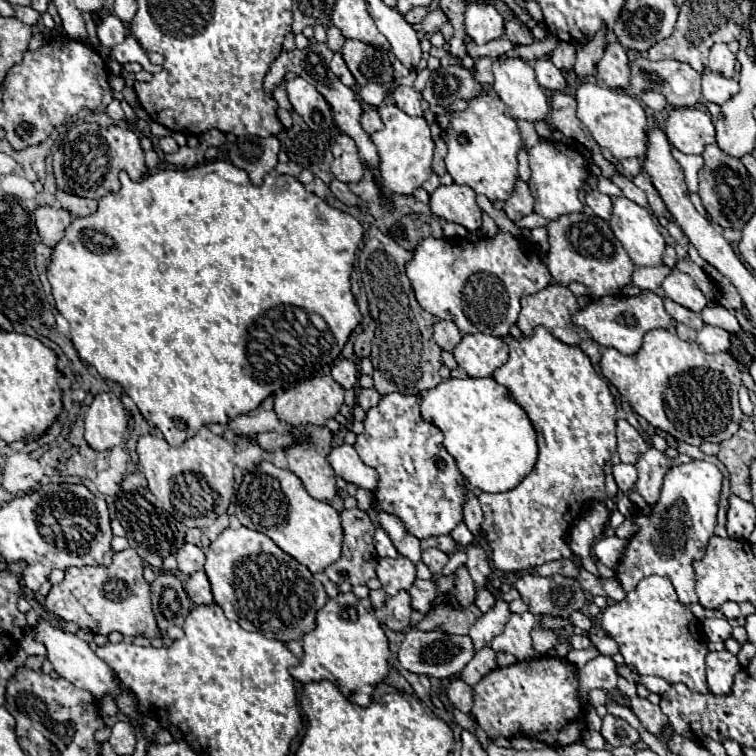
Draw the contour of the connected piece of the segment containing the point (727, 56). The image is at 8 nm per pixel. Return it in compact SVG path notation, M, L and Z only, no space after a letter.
M718 45L710 49L708 65L712 71L722 73L724 77L734 77L734 63L736 63L736 55L728 49L728 45Z

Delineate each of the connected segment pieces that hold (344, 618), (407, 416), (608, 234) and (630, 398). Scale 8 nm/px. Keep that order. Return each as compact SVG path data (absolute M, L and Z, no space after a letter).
M340 593L316 613L316 625L302 637L304 655L300 665L290 667L290 675L300 683L328 679L338 685L348 701L366 707L374 685L388 675L388 639L372 615L370 599L358 599L354 593Z
M384 395L376 407L366 411L364 431L358 435L354 449L378 473L376 509L400 517L414 537L446 535L464 519L466 479L458 471L456 459L442 445L442 431L422 419L420 395Z
M570 213L562 215L548 223L548 237L550 237L550 249L546 255L546 267L552 275L552 279L560 285L570 285L574 281L584 283L592 297L604 297L604 295L618 295L622 287L630 285L630 277L634 271L634 263L626 255L620 241L614 237L610 225L588 213Z
M656 329L644 335L644 343L636 355L622 355L614 347L604 349L600 367L602 375L630 403L634 413L678 441L690 445L704 441L722 443L740 427L740 365L726 351L708 355L694 341L688 343L668 329Z

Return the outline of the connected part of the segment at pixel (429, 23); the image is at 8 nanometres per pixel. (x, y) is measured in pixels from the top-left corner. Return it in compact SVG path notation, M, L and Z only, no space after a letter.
M442 9L430 11L430 13L424 17L424 21L420 23L420 31L424 31L424 33L436 33L446 19L448 19L448 17L442 13Z

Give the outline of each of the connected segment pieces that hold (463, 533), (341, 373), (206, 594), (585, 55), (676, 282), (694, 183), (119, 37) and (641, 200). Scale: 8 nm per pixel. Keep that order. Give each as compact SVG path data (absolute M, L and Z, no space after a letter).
M460 523L450 535L452 535L452 539L454 539L460 547L466 547L466 545L470 545L470 543L474 541L474 535L468 531L468 527L466 527L464 523Z
M344 357L344 359L338 359L334 365L332 365L332 377L344 387L344 389L350 389L358 383L358 365L356 365L356 359L354 357Z
M196 571L194 575L190 575L184 583L184 589L188 593L188 597L192 599L194 605L202 605L202 603L212 603L212 591L210 591L210 583L204 571Z
M602 25L602 29L576 53L576 63L574 63L574 71L580 77L588 77L596 63L600 61L602 53L606 49L606 27Z
M672 269L670 275L662 281L662 291L666 297L670 297L672 301L680 303L682 307L686 307L694 313L700 313L708 305L708 299L698 289L694 279L678 269Z
M672 149L672 155L684 169L688 191L696 193L698 191L698 169L702 167L702 157L700 155L686 155L686 153L680 153L678 149Z
M106 15L106 17L98 23L98 39L100 39L100 45L102 45L100 53L102 53L104 57L108 57L110 49L112 49L114 45L122 43L124 37L126 37L126 33L128 33L128 27L126 27L116 15Z
M614 173L614 175L610 177L610 181L622 189L624 197L628 197L630 201L634 201L634 203L638 203L638 205L642 205L642 207L646 207L646 209L648 209L646 193L644 193L642 189L638 189L638 187L636 187L636 185L634 185L630 179L626 179L624 175L618 175L618 173Z

